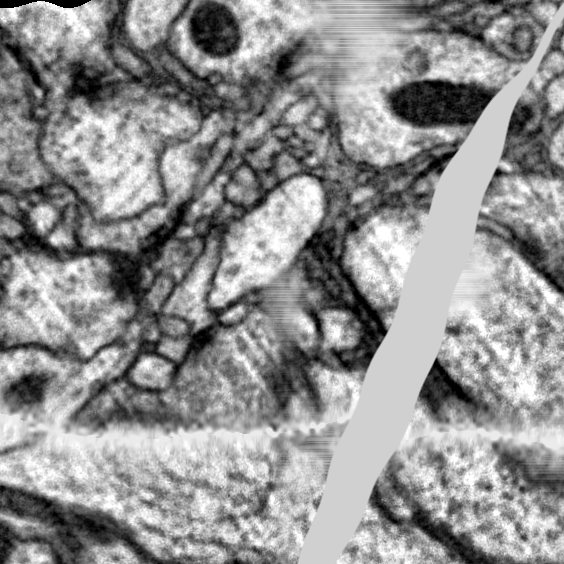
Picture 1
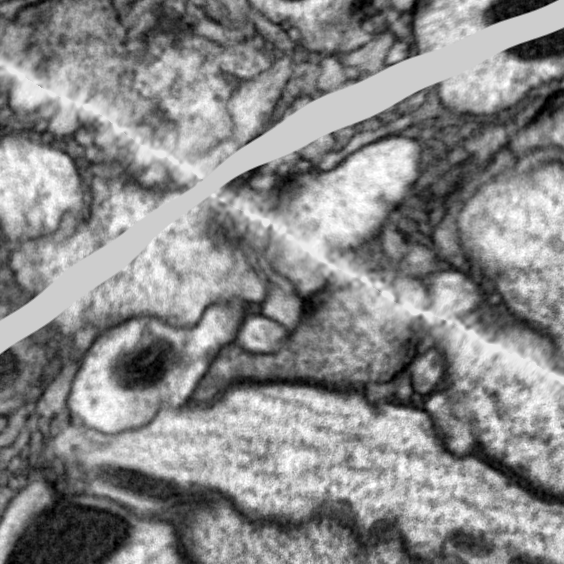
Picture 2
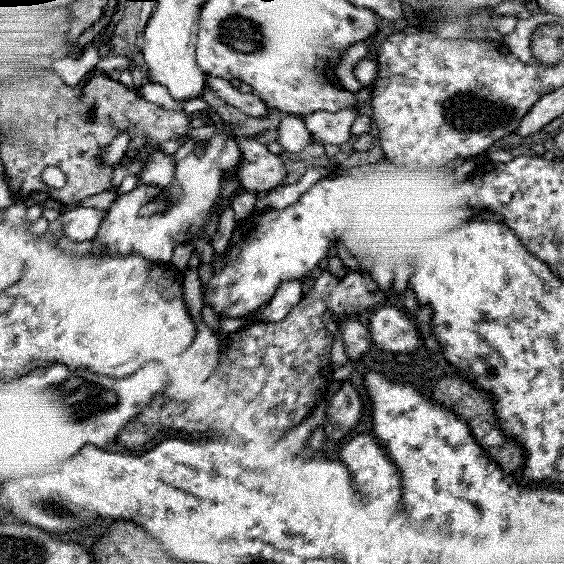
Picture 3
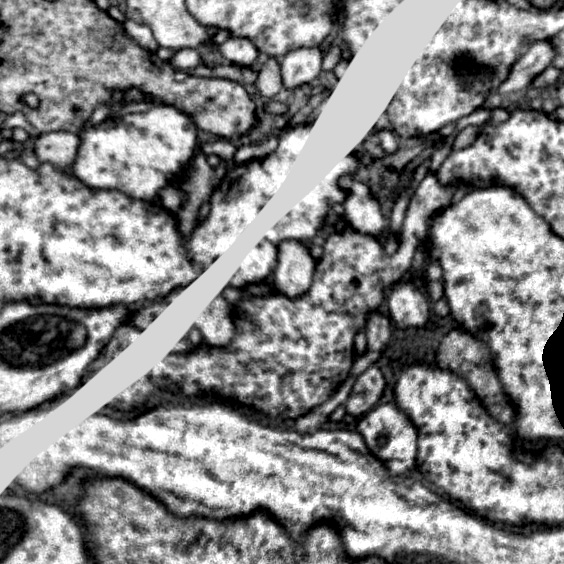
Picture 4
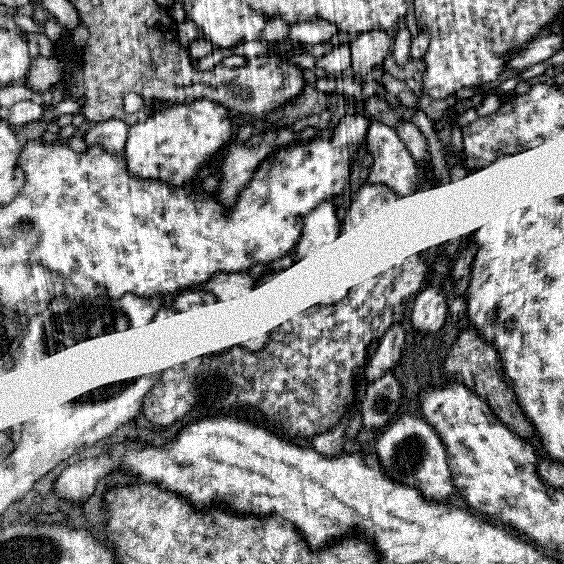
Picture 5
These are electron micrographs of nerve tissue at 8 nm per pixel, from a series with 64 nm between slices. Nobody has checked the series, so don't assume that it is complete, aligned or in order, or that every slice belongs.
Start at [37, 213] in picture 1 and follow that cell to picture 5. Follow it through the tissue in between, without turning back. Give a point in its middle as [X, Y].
[113, 136]

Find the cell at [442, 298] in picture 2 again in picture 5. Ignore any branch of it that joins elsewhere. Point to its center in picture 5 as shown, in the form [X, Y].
[429, 312]

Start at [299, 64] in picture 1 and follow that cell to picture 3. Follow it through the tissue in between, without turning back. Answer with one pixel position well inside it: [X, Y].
[365, 73]

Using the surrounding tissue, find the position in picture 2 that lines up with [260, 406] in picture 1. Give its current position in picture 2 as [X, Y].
[382, 366]

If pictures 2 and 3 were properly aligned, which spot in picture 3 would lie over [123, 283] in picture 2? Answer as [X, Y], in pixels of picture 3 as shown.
[54, 333]

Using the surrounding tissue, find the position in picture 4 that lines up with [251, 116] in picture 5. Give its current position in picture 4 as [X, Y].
[205, 131]

